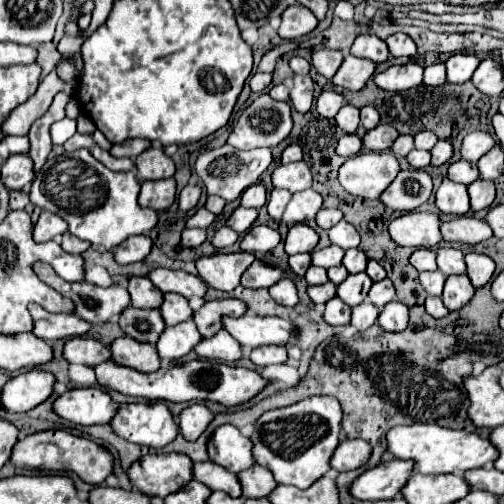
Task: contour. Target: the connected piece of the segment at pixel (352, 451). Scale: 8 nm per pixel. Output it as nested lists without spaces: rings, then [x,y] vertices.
[[[343,438],[339,442],[339,448],[335,448],[331,456],[331,466],[339,472],[353,470],[363,464],[367,464],[371,454],[371,446],[365,440],[359,438]]]

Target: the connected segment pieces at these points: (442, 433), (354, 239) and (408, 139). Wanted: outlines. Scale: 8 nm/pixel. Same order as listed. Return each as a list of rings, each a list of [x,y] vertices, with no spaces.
[[[411,424],[397,426],[387,432],[387,450],[399,460],[415,460],[415,472],[419,474],[463,474],[471,468],[489,466],[497,458],[495,446],[479,438],[475,432],[451,430],[437,424]]]
[[[341,220],[339,224],[329,228],[329,238],[331,238],[331,244],[337,244],[337,246],[341,246],[345,250],[359,246],[357,230],[349,222],[345,222],[345,220]]]
[[[399,136],[393,144],[391,144],[391,148],[389,148],[389,152],[393,154],[393,156],[405,156],[409,150],[413,150],[413,136]]]

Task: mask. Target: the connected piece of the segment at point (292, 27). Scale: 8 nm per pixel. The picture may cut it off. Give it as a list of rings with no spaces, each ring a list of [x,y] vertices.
[[[293,4],[289,6],[285,12],[283,12],[283,22],[281,22],[281,28],[279,28],[279,36],[285,38],[285,40],[295,40],[295,38],[301,38],[305,34],[309,34],[311,30],[315,30],[317,26],[317,18],[307,10],[303,8],[301,4]]]

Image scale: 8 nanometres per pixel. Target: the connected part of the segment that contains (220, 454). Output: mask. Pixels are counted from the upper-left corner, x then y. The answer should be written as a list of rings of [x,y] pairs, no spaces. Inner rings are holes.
[[[221,424],[213,432],[213,448],[207,450],[211,462],[227,468],[229,472],[241,472],[253,466],[251,440],[243,436],[233,424]]]

